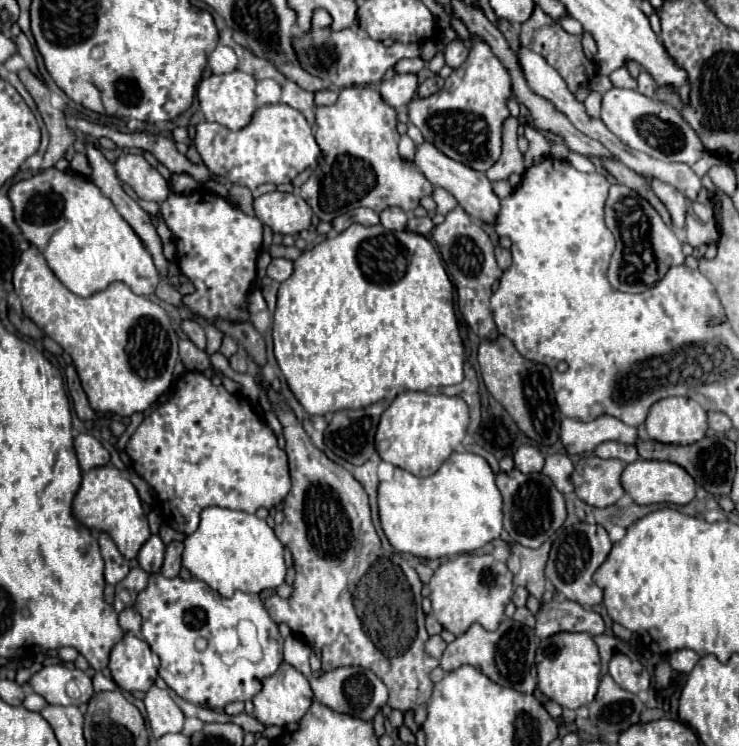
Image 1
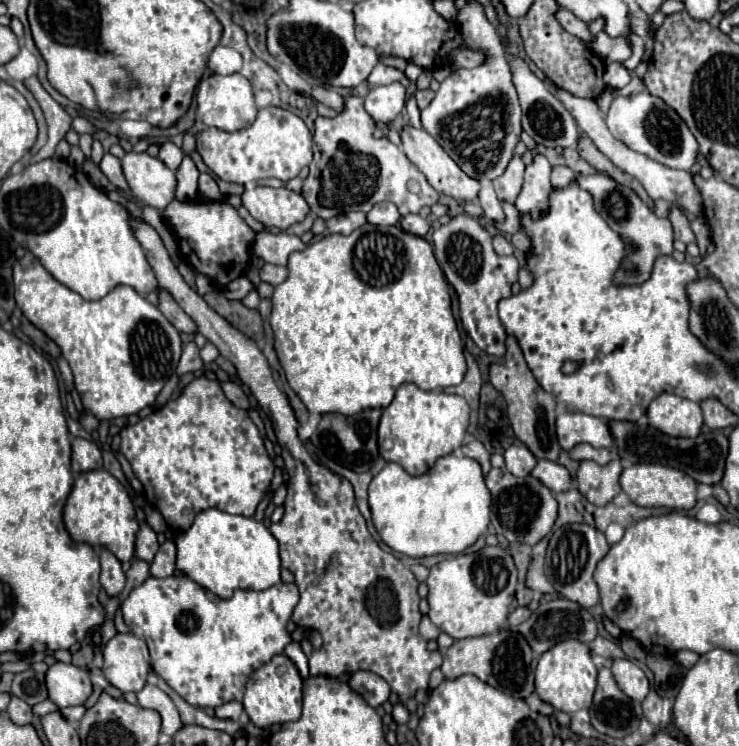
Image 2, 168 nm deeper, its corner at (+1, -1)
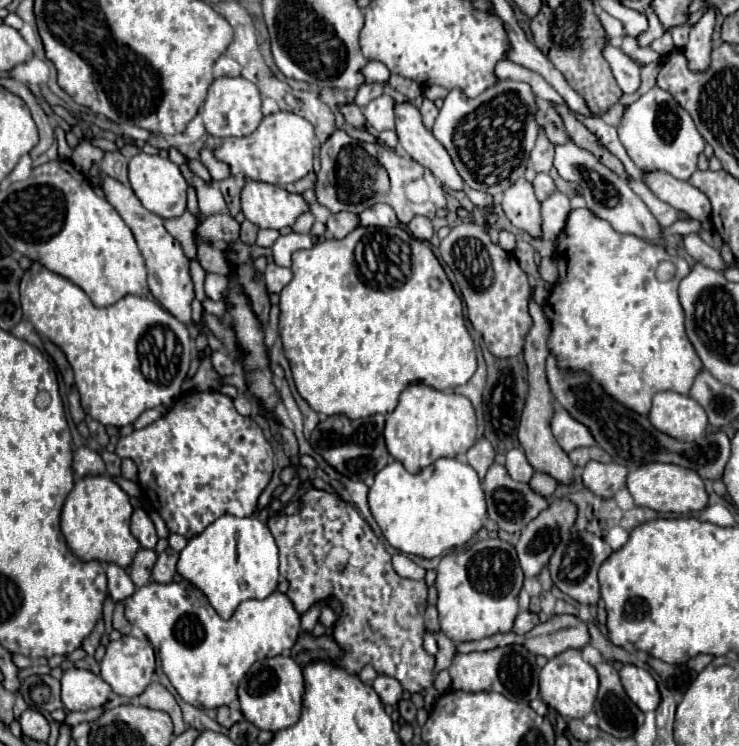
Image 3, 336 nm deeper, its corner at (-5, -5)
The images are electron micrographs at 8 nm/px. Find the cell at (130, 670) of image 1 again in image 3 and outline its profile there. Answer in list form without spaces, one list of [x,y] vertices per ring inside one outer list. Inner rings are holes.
[[[122,636],[106,646],[100,662],[100,676],[120,696],[140,696],[152,682],[154,650],[148,642],[134,636]]]

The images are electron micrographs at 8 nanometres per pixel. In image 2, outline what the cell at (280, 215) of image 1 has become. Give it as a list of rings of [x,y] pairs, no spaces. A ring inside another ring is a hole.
[[[250,188],[242,194],[242,204],[252,218],[280,230],[302,222],[310,212],[302,194],[286,188]]]

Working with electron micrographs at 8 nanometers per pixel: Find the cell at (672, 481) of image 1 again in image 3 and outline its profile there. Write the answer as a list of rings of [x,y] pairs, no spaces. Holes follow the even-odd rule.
[[[644,464],[628,474],[628,486],[626,486],[638,506],[652,508],[656,512],[698,512],[708,504],[708,494],[704,490],[704,480],[698,476],[698,472],[690,468],[682,468],[678,464]]]

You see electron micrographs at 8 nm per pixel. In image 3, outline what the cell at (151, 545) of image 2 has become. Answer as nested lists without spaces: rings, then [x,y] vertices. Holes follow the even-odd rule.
[[[136,508],[132,512],[132,520],[130,520],[130,530],[134,534],[134,538],[140,542],[142,548],[154,548],[156,542],[158,542],[158,536],[156,536],[156,530],[154,530],[154,524],[152,520],[148,518],[148,514],[140,508]]]

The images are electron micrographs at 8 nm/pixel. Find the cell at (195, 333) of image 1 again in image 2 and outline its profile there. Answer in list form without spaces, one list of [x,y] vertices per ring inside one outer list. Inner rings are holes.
[[[160,292],[160,310],[166,316],[166,320],[178,330],[178,332],[186,332],[186,334],[196,334],[196,322],[172,300],[172,296],[168,296],[168,292]]]

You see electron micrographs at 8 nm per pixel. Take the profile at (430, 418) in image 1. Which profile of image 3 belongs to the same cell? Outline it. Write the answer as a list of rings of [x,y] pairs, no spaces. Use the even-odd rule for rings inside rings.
[[[410,384],[400,394],[398,406],[386,418],[386,448],[408,472],[420,472],[438,458],[454,458],[466,452],[476,440],[476,414],[466,396],[440,392],[426,384]]]

